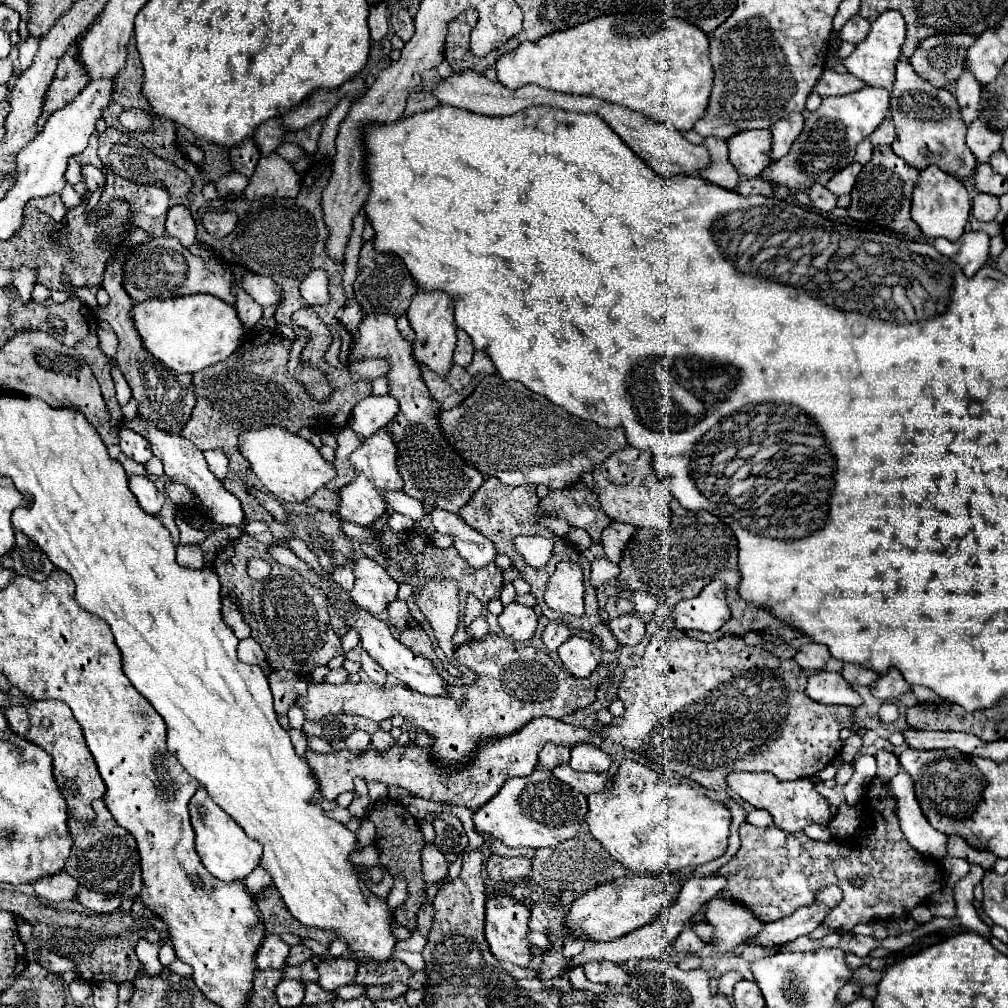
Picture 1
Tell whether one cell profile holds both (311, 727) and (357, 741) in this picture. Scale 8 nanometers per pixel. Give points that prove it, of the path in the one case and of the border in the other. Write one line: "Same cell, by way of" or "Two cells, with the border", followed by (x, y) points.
Two cells, with the border (330, 743), (333, 741), (345, 740), (348, 736), (350, 736), (350, 734), (352, 734), (352, 732), (358, 730), (369, 732), (371, 735)

